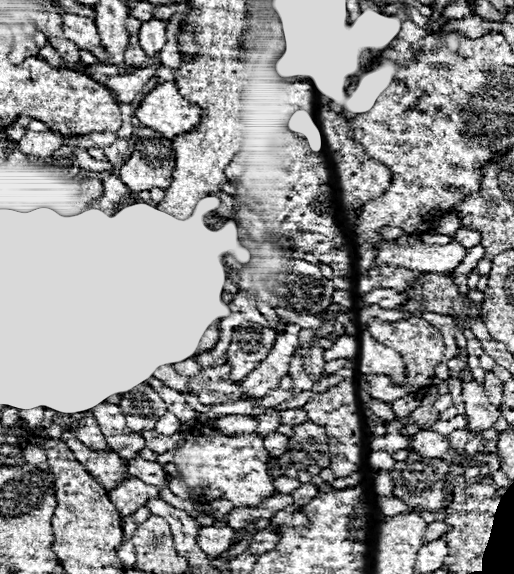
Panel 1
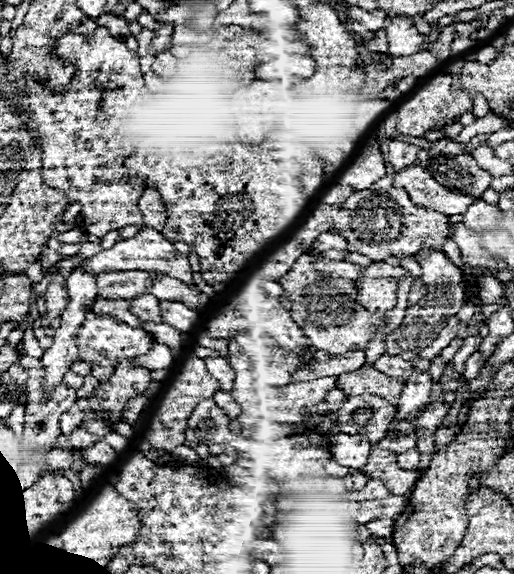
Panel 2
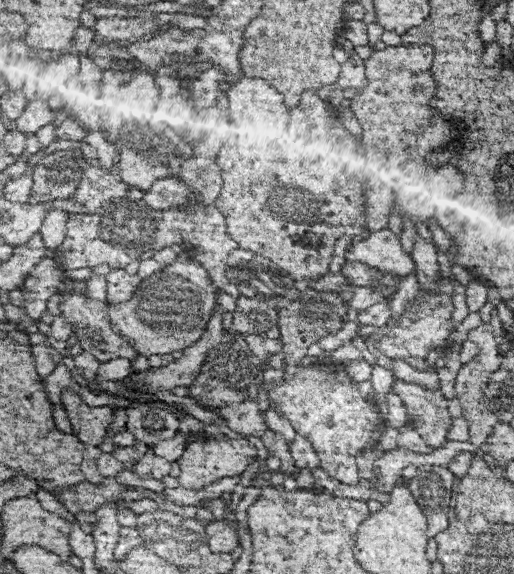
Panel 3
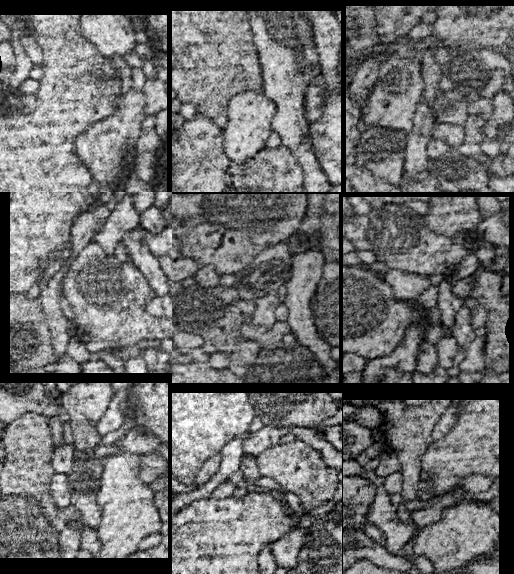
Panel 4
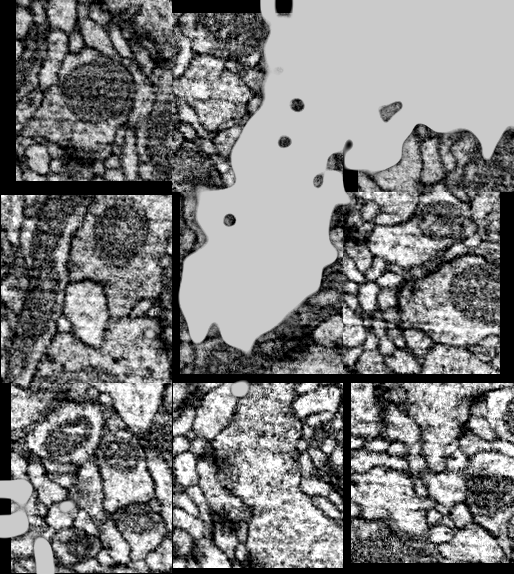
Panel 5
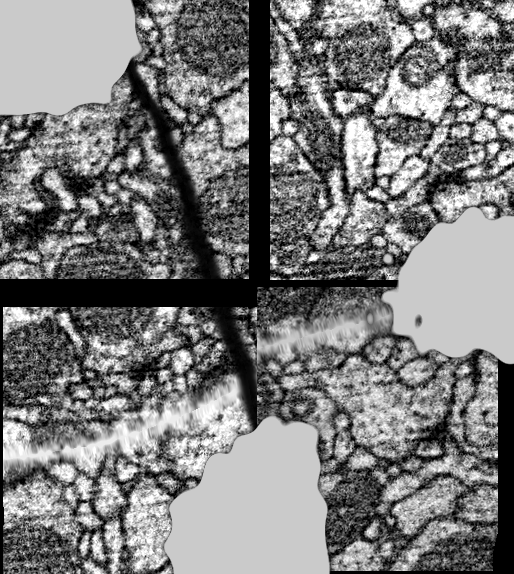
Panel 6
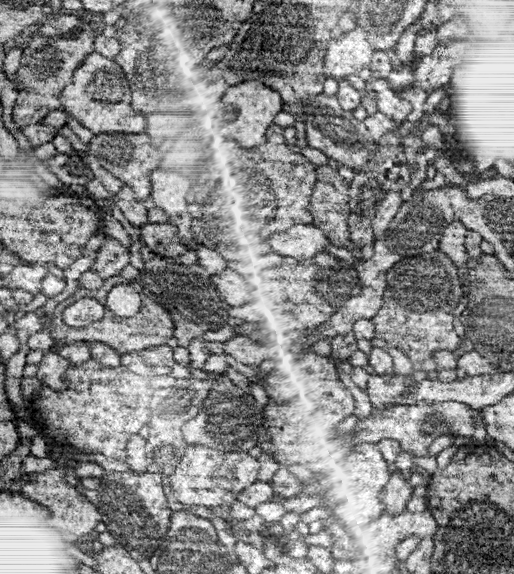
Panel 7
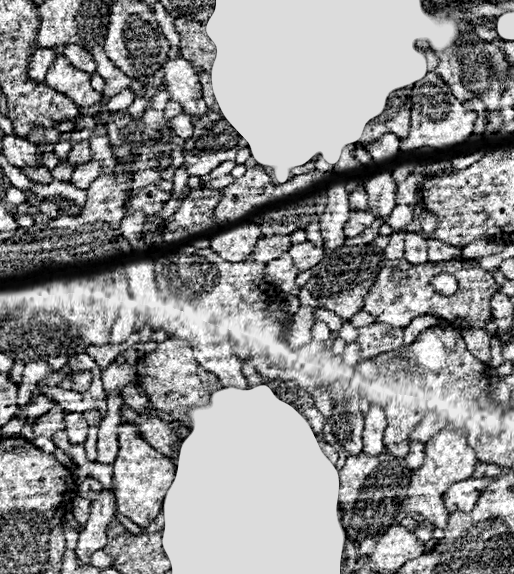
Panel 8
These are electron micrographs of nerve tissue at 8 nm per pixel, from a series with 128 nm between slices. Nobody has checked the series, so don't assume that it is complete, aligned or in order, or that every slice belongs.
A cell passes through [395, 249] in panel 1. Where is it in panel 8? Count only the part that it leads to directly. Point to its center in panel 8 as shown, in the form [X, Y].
[237, 242]

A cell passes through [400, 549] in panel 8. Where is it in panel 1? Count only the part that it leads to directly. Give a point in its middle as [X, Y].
[155, 545]

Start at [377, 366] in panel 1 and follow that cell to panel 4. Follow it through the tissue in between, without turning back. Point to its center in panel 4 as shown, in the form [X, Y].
[85, 402]

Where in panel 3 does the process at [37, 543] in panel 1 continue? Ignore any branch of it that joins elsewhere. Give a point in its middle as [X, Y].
[25, 522]

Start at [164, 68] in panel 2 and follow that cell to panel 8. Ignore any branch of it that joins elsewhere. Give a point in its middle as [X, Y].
[181, 125]

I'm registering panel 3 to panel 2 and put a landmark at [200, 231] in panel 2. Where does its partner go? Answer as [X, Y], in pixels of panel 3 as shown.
[337, 227]

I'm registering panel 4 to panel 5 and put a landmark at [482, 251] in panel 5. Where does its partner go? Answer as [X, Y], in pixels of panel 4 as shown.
[355, 265]

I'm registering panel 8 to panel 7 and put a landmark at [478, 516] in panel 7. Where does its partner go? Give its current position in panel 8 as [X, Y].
[18, 511]

